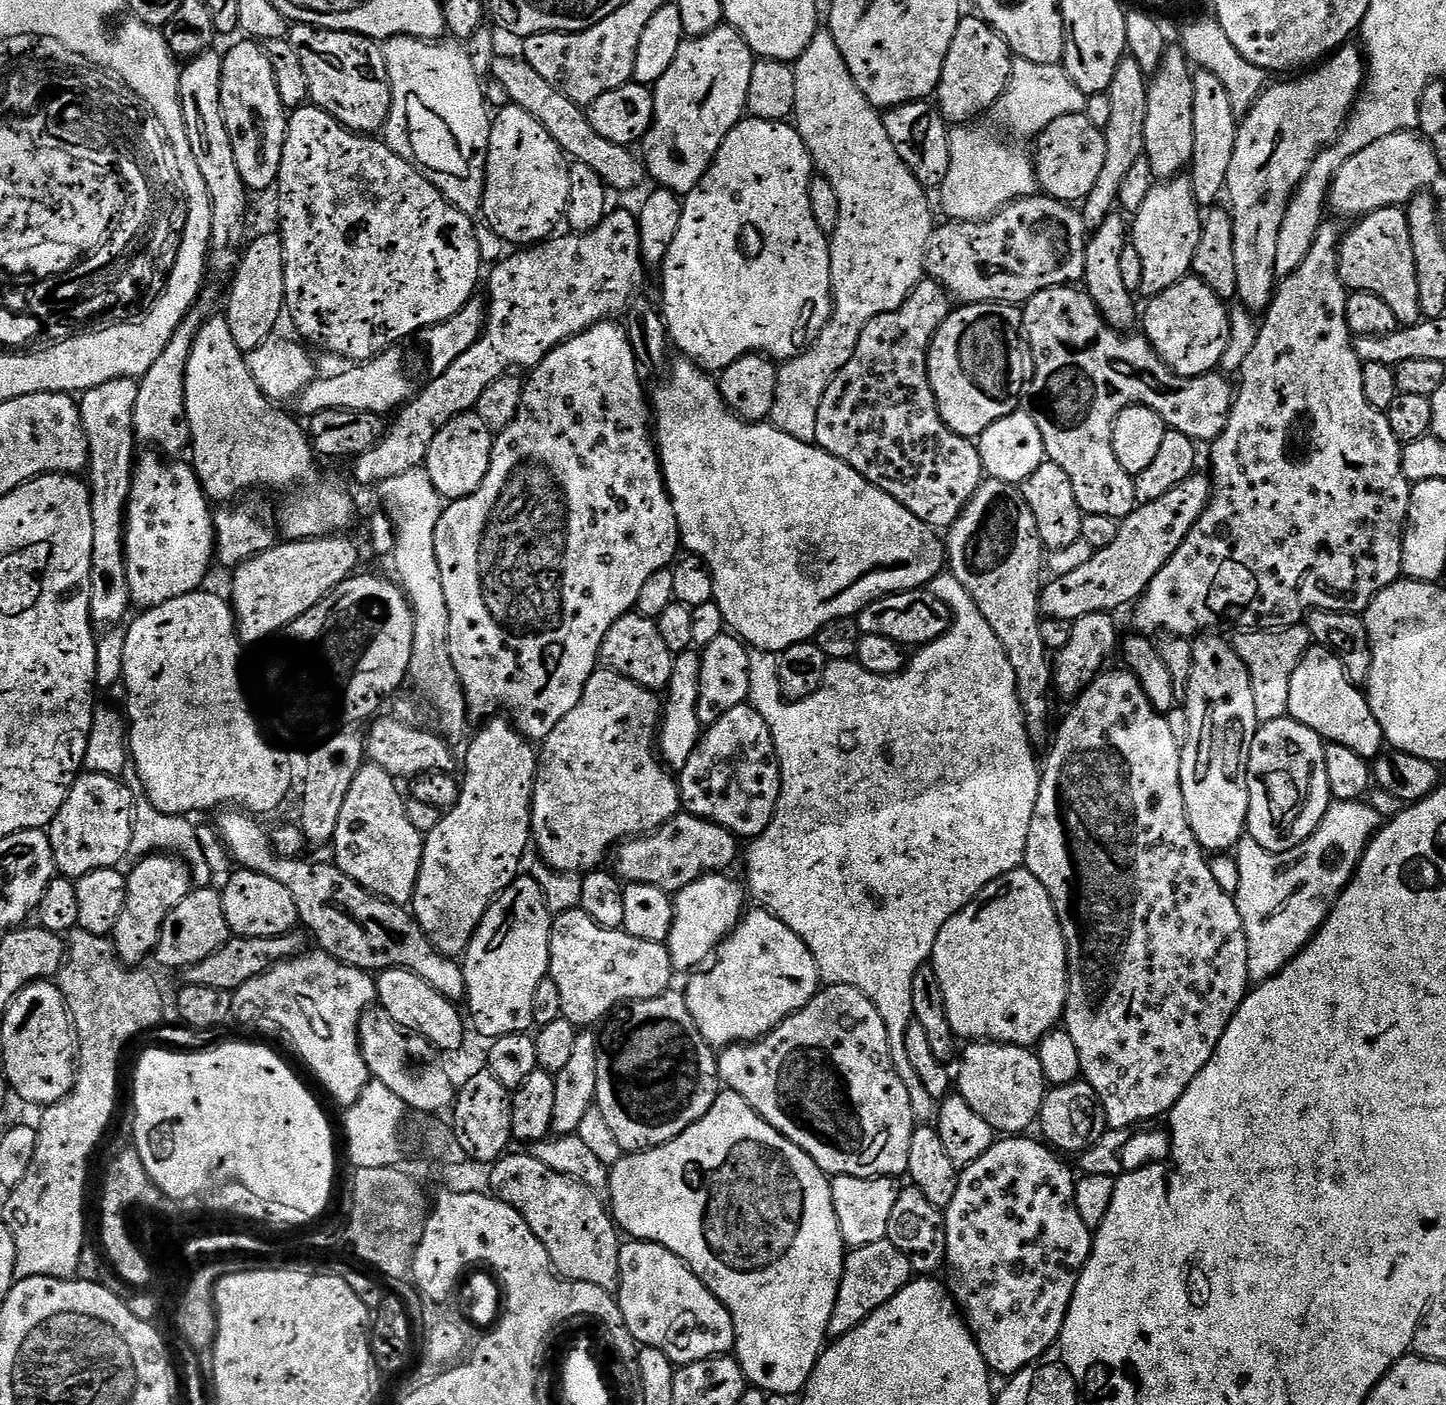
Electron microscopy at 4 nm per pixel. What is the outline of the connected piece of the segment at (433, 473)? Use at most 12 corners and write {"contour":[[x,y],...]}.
{"contour":[[475,411],[430,442],[426,467],[448,502],[490,470],[492,429]]}

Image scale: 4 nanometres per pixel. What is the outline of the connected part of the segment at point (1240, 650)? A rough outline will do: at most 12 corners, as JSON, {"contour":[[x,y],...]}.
{"contour":[[1304,624],[1237,631],[1259,723],[1283,720],[1310,647]]}

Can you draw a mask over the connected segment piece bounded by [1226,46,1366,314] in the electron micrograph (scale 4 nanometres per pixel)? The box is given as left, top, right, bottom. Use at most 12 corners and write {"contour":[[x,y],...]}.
{"contour":[[1359,47],[1265,87],[1236,129],[1236,295],[1278,287],[1278,234],[1366,79]]}

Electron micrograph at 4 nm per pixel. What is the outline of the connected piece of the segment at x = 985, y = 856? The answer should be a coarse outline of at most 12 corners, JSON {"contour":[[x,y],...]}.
{"contour":[[954,617],[748,700],[780,763],[746,888],[906,1050],[938,930],[1021,867],[1041,765]]}

